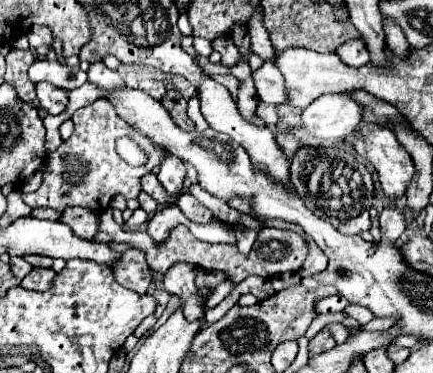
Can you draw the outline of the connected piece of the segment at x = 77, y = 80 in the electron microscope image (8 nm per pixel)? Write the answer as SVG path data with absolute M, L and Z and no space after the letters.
M39 59L29 67L29 79L33 83L47 81L47 83L53 83L55 87L71 91L81 87L87 81L87 73L81 71L79 67L69 67L67 63Z

